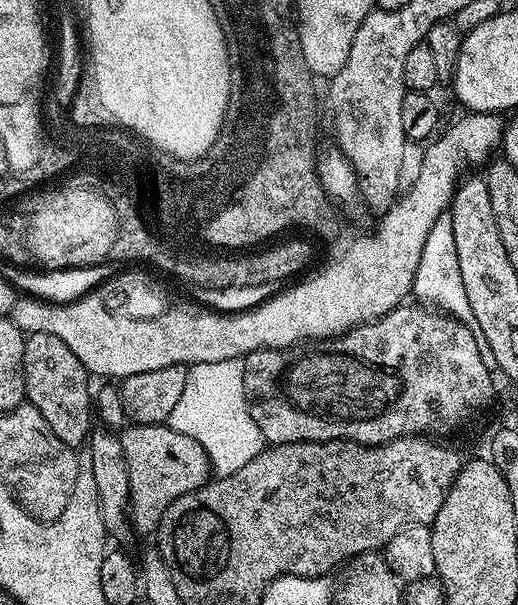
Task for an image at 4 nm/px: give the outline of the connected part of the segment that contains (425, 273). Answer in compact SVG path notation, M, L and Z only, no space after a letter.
M448 212L438 216L433 228L428 232L424 249L420 254L419 265L416 268L412 292L416 298L419 297L417 299L421 303L436 307L439 311L449 314L469 327L476 339L481 360L491 370L496 368L495 357L492 355L491 348L488 347L488 340L480 332L480 326L472 313L472 304L469 303L468 296L465 294L464 280L460 277L460 262L457 259L456 238L453 235L452 220Z

